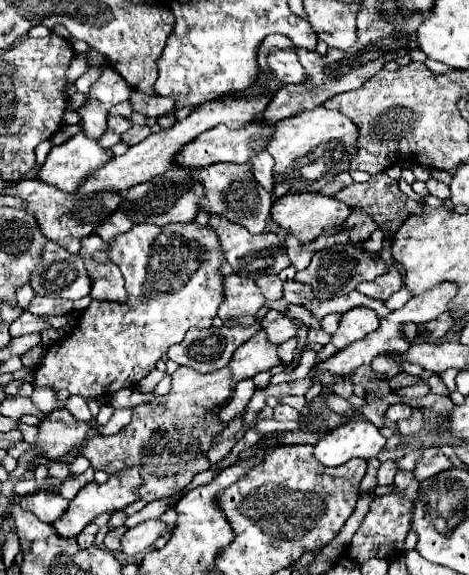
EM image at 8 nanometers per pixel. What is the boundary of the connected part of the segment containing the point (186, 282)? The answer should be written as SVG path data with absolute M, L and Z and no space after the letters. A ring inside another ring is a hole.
M196 221L168 223L164 227L140 223L110 243L108 253L98 253L98 261L106 259L120 267L126 289L128 279L132 281L128 291L130 301L126 305L92 301L78 317L72 333L48 349L32 385L50 385L56 391L66 389L70 395L84 399L136 387L156 367L162 355L184 339L188 329L212 327L212 319L224 303L224 275L220 267L226 259L218 233L210 225ZM150 279L170 279L168 301L160 299L158 281Z

